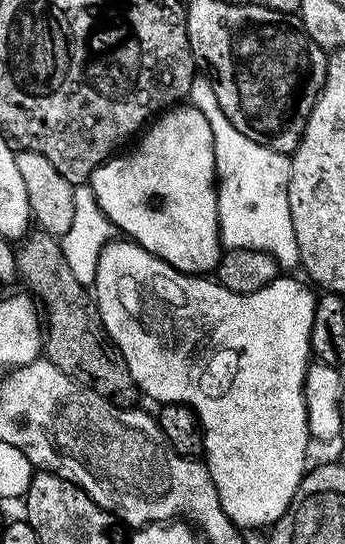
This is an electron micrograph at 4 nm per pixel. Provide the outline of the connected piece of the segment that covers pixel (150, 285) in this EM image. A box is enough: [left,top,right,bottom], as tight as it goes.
[91,237,317,528]

